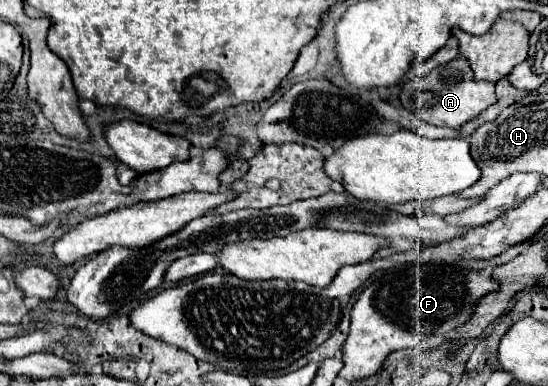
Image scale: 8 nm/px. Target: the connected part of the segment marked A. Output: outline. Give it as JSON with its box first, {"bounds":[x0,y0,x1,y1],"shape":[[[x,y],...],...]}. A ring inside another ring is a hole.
{"bounds":[402,57,498,129],"shape":[[[458,57],[442,67],[436,67],[424,77],[416,77],[404,83],[402,87],[402,105],[416,113],[422,121],[436,125],[436,127],[452,127],[460,129],[464,123],[476,119],[482,111],[498,101],[494,93],[494,83],[490,81],[476,81],[474,73],[464,57]]]}

